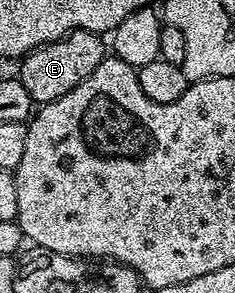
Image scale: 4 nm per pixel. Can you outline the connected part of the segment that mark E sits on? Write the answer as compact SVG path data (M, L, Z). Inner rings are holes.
M70 31L65 37L61 37L52 43L41 45L33 49L22 59L18 60L17 77L21 85L25 85L32 104L42 105L57 101L57 97L65 97L69 89L77 89L101 61L108 58L109 47L102 34L93 31Z

